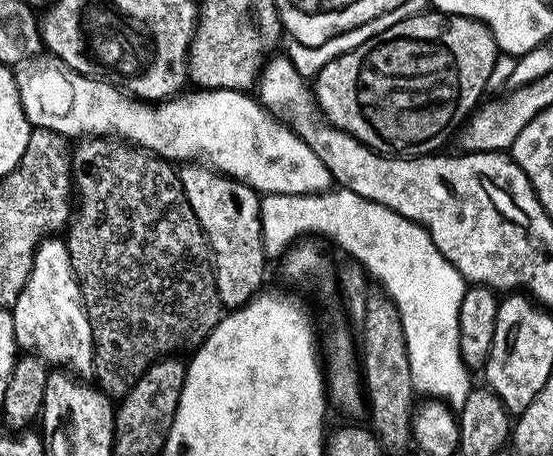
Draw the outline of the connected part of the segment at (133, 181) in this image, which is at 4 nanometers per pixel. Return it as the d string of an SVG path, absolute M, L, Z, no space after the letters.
M87 136L74 147L71 155L71 172L73 190L74 193L79 193L79 203L75 206L75 215L71 218L71 227L68 228L67 234L65 233L65 241L71 257L71 270L75 274L75 279L79 282L79 291L83 297L83 308L87 311L87 319L91 325L91 335L95 345L93 378L99 389L108 398L122 400L127 395L127 391L133 388L135 381L156 360L164 356L174 355L179 350L188 349L187 351L190 351L192 348L198 348L213 332L213 328L223 317L225 308L220 304L217 296L213 255L211 246L207 242L207 233L201 228L201 224L185 196L176 167L168 159L160 158L158 154L152 154L150 150L133 146L131 143L124 142L114 136Z

